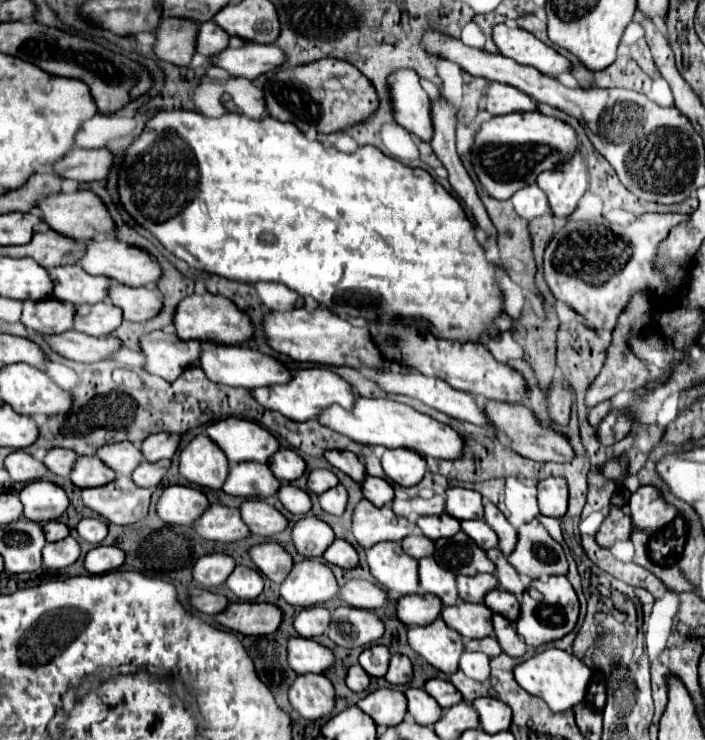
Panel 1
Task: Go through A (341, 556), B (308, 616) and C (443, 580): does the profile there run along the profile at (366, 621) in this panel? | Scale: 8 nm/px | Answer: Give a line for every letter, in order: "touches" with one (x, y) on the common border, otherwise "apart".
A: apart
B: touches (329, 622)
C: apart

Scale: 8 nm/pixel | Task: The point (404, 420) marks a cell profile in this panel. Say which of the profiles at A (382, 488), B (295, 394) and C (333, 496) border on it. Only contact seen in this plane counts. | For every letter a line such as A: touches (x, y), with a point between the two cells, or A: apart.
A: apart
B: touches (338, 404)
C: apart

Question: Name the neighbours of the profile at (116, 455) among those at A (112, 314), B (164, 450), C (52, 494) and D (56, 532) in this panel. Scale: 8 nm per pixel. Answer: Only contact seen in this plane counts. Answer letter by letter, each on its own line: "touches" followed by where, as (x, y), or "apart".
A: apart
B: touches (141, 452)
C: apart
D: apart

